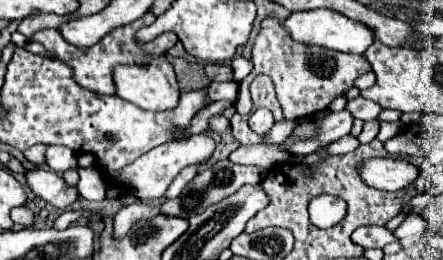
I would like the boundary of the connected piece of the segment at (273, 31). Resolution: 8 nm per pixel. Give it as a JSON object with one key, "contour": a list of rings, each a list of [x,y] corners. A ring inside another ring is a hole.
{"contour":[[[274,17],[262,21],[262,31],[256,37],[250,61],[254,63],[254,69],[248,77],[244,77],[240,81],[236,111],[240,115],[250,115],[250,111],[254,109],[254,103],[252,103],[252,97],[248,91],[250,81],[256,75],[268,75],[276,87],[276,95],[278,95],[278,101],[282,105],[284,117],[292,119],[292,121],[328,109],[328,105],[336,97],[346,95],[354,87],[354,81],[360,75],[370,71],[370,65],[362,55],[354,57],[350,53],[326,51],[320,47],[308,47],[308,45],[292,41],[288,37],[288,33],[284,31],[284,27],[280,25],[280,21]]]}

